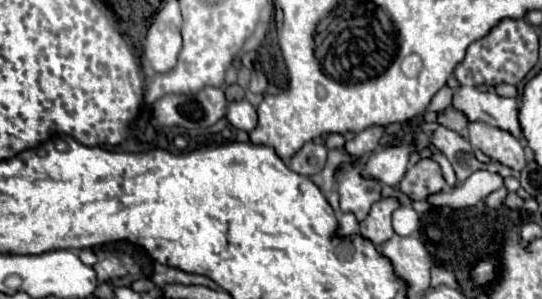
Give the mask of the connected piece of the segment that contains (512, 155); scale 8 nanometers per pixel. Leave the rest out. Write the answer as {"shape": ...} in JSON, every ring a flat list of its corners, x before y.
{"shape":[[480,121,468,123,468,139,492,161,498,161,516,171,526,167,526,153,524,153,522,141,498,127,492,127]]}

